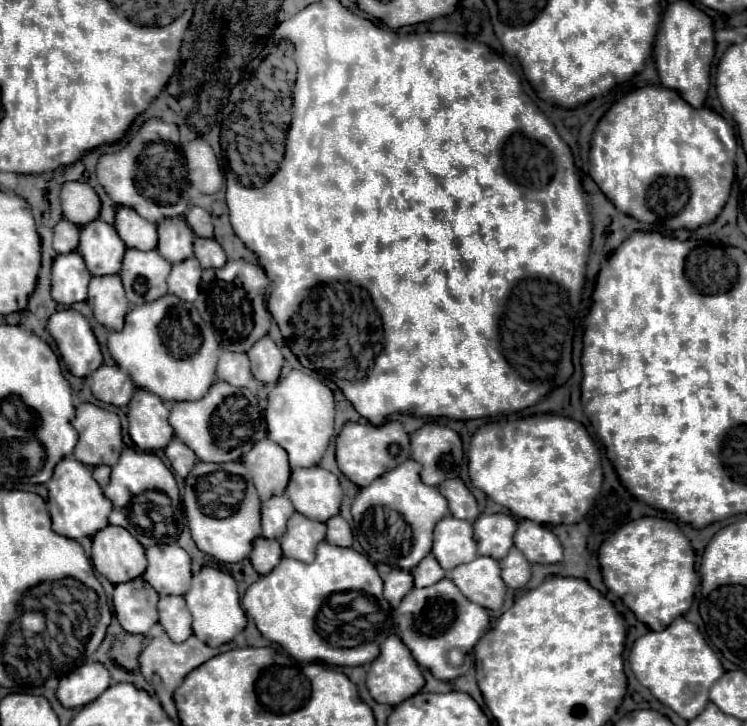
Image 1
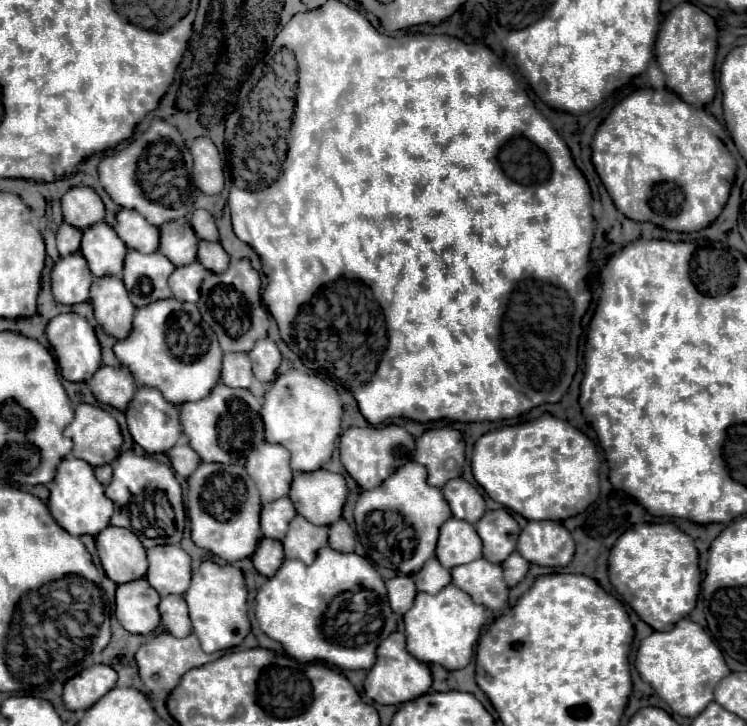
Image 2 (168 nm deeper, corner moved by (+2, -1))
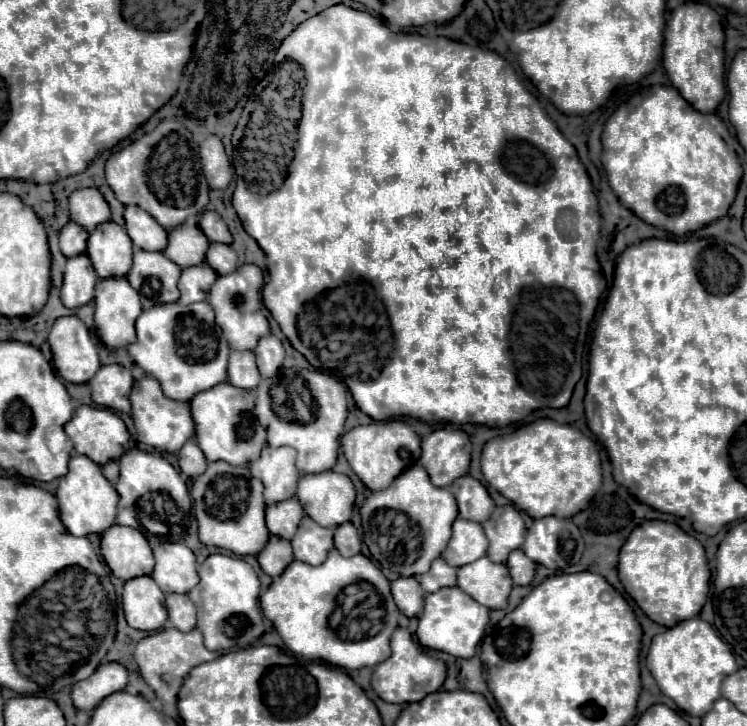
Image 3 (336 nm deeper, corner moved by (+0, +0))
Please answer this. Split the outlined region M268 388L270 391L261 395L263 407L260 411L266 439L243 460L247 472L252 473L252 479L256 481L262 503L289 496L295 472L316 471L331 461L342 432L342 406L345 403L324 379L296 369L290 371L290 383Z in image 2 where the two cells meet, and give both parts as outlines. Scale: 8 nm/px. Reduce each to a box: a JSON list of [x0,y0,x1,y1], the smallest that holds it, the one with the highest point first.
[[261,369,345,472],[243,440,294,503]]

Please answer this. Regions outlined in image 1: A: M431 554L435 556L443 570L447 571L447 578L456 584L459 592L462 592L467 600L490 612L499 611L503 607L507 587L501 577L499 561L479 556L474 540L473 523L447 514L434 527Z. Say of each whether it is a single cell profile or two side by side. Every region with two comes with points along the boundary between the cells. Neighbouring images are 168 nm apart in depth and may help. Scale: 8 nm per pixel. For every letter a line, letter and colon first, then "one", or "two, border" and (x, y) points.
A: two, border (479, 556), (466, 563), (460, 563), (447, 571)

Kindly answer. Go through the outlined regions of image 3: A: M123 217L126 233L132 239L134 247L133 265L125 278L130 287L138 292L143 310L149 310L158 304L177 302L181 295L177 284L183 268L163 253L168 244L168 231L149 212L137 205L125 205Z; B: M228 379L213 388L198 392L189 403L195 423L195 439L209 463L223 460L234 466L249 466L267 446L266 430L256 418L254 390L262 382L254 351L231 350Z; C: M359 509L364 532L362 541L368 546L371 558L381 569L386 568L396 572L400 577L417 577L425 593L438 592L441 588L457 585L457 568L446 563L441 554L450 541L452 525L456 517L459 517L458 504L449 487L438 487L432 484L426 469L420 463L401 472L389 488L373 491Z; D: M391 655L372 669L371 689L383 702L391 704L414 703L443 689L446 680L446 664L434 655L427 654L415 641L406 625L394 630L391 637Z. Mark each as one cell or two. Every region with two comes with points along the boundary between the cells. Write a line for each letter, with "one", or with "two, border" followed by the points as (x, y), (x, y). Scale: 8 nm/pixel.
A: two, border (134, 248), (148, 250), (162, 251)
B: two, border (227, 381), (235, 386), (253, 391)
C: two, border (440, 557), (430, 564), (427, 571), (417, 577)
D: one

